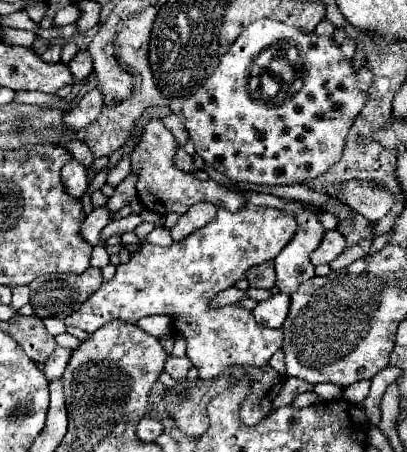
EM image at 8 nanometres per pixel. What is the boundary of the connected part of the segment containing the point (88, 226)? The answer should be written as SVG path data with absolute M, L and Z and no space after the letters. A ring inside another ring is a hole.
M106 205L94 207L92 213L86 215L86 219L84 219L82 229L80 229L80 235L82 235L90 245L98 245L98 243L100 243L100 239L98 239L100 229L102 229L104 225L108 225L108 221L110 221L110 209L108 209Z

